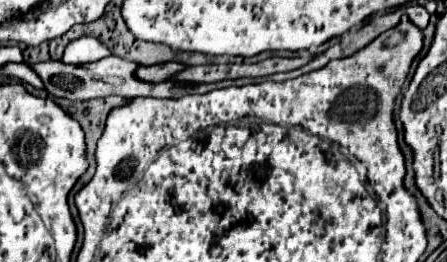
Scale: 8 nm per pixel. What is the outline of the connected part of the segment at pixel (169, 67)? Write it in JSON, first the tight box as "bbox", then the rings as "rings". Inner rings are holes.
{"bbox":[134,62,186,82],"rings":[[[164,62],[164,64],[156,64],[156,66],[138,66],[134,76],[138,76],[138,80],[146,80],[146,82],[162,82],[166,78],[170,78],[174,72],[184,70],[186,66],[178,64],[178,62]]]}

